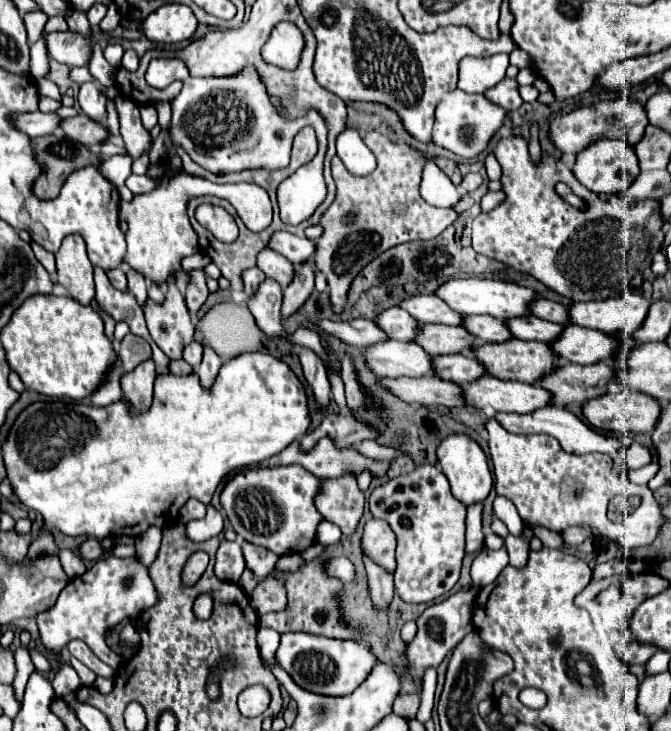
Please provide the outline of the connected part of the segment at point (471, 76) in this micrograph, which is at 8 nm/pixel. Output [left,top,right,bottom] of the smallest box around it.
[457,53,509,93]

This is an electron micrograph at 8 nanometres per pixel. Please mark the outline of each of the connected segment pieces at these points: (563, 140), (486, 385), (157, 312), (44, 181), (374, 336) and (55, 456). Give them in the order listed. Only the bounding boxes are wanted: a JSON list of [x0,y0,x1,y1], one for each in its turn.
[[549,99,649,155],[465,375,551,413],[145,279,193,359],[33,129,101,199],[317,319,389,347],[3,353,311,555]]

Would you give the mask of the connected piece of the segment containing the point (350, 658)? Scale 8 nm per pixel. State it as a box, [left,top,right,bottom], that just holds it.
[277,633,377,695]

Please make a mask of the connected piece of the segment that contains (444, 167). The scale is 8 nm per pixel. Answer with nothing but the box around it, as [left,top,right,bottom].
[435,157,463,185]

